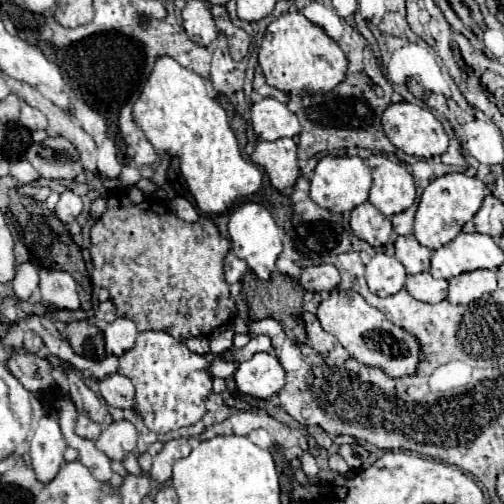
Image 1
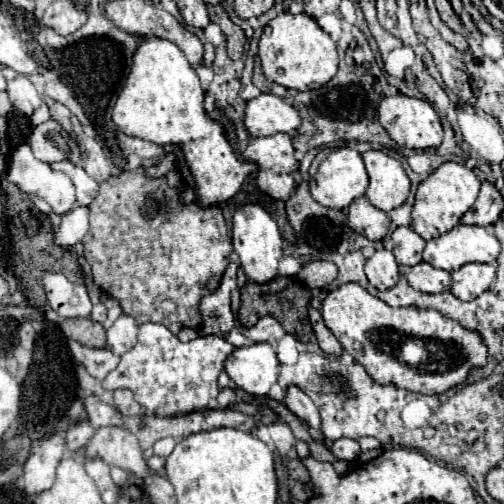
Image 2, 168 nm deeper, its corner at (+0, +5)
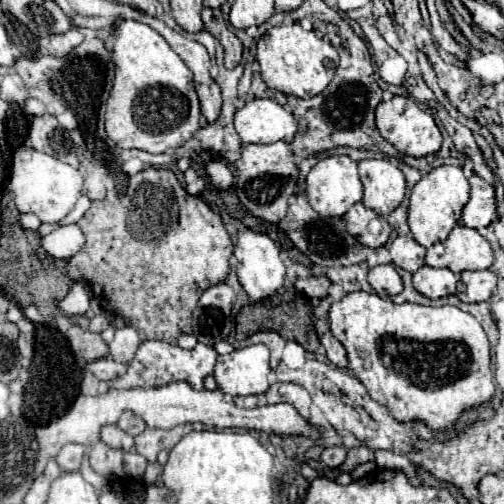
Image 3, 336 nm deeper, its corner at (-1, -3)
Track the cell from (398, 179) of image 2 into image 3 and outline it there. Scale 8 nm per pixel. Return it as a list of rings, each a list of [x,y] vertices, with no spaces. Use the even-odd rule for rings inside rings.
[[[361,160],[359,176],[365,188],[363,204],[381,216],[391,214],[405,198],[405,176],[389,160]]]

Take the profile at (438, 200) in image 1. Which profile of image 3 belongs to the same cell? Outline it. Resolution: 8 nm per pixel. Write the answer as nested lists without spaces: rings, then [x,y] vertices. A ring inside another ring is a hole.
[[[439,166],[433,168],[431,172],[427,172],[411,190],[411,198],[409,198],[409,228],[413,238],[429,248],[437,242],[443,242],[451,228],[457,224],[463,206],[469,200],[469,182],[463,174],[461,168],[457,166]]]

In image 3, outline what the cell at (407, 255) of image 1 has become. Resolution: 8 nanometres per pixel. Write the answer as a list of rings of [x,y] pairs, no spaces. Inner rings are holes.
[[[411,234],[407,236],[397,236],[393,242],[391,242],[391,258],[393,258],[393,264],[407,270],[407,272],[417,272],[425,262],[425,248],[421,244],[415,242],[415,238]]]

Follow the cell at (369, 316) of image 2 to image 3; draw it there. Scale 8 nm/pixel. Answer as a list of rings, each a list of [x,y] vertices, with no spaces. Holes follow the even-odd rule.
[[[351,292],[331,304],[329,324],[333,336],[345,346],[355,376],[363,382],[371,398],[383,404],[397,422],[425,422],[431,430],[451,432],[465,410],[479,408],[495,394],[487,334],[469,312],[457,306],[395,304],[377,294]]]

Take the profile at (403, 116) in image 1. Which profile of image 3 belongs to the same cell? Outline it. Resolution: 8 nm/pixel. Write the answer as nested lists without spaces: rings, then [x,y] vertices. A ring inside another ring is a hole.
[[[393,96],[389,102],[381,102],[375,112],[375,124],[381,136],[391,142],[399,152],[407,156],[427,156],[435,154],[441,148],[441,132],[431,118],[429,112],[421,110],[411,98],[405,96]]]

